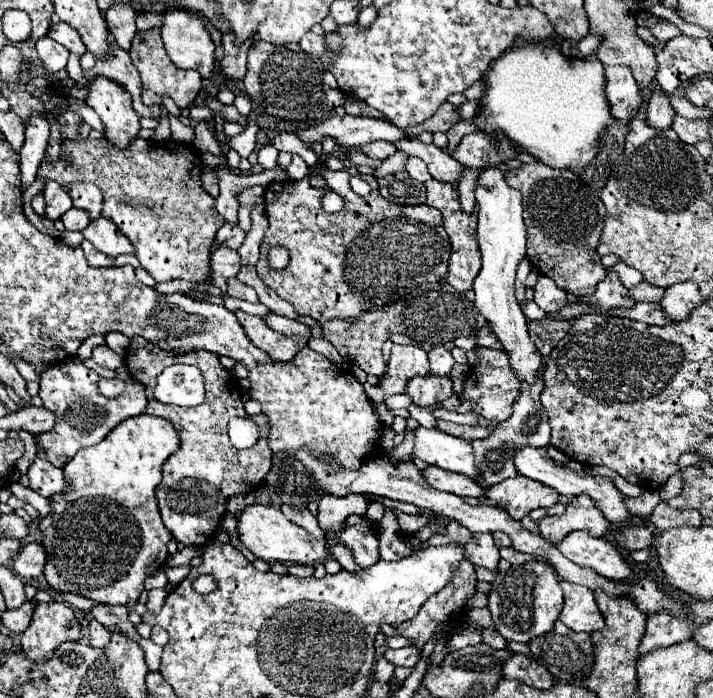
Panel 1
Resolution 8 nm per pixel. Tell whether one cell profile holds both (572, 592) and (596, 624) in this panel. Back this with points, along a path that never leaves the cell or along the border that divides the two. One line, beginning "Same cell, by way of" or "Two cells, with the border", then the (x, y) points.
Same cell, by way of (588, 618)

